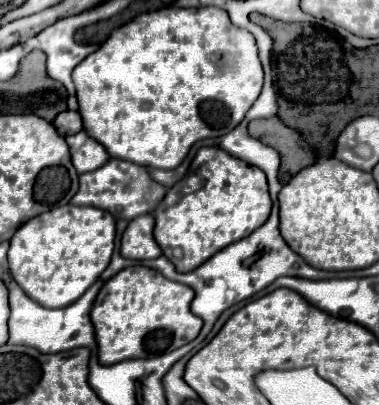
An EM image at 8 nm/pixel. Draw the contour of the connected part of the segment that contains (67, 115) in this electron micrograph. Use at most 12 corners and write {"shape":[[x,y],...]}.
{"shape":[[62,111],[52,121],[62,137],[82,131],[78,111]]}

